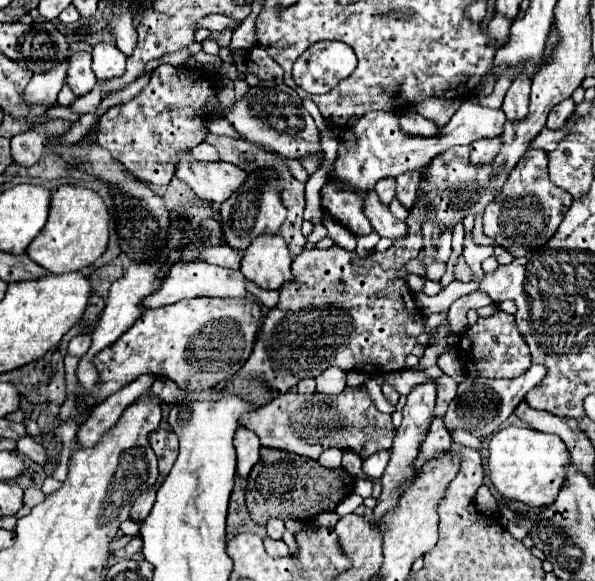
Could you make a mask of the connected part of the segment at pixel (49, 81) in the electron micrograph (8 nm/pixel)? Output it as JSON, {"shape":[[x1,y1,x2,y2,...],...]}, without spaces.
{"shape":[[63,63,61,67,55,67,47,73,33,75,29,85,25,87,23,103,27,107,55,105,57,103,57,93,61,91,61,87,65,83,65,75,67,75,67,63]]}

